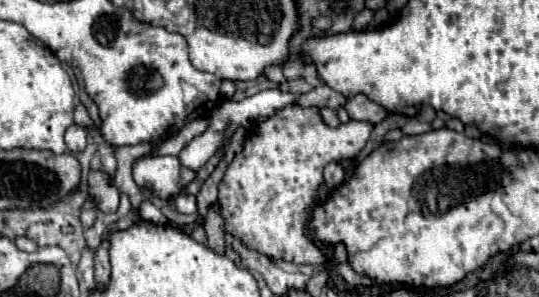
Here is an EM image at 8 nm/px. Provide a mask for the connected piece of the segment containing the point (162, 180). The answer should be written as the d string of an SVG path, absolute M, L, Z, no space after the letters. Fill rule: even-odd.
M145 157L145 159L137 159L133 165L133 179L141 189L149 189L155 197L161 197L165 201L169 201L179 213L197 213L197 201L195 195L189 195L183 191L181 185L181 161L179 157Z

